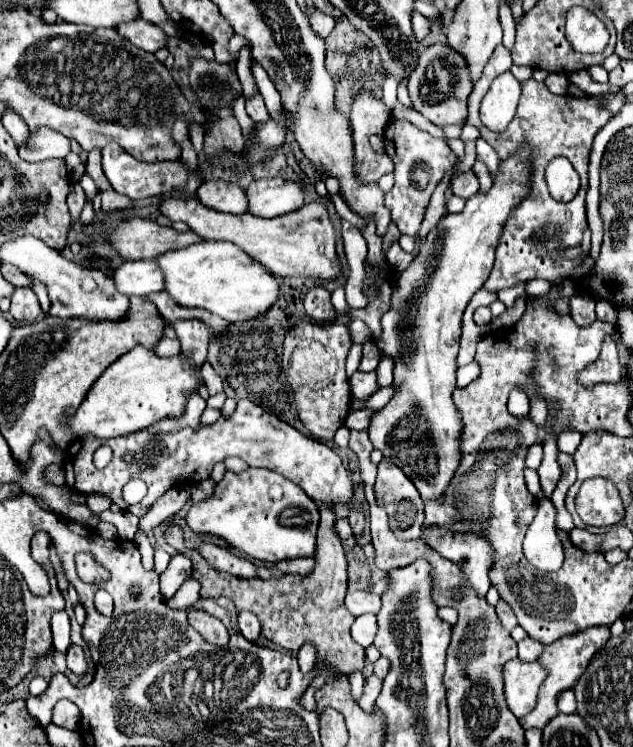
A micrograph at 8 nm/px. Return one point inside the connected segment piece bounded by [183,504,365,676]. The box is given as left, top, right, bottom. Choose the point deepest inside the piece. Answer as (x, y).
(294, 610)

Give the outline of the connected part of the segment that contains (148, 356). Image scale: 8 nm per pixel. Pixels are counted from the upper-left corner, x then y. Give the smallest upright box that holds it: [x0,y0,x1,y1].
[69,346,203,438]

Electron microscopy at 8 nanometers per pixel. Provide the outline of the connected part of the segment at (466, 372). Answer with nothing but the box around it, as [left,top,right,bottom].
[457,362,479,386]

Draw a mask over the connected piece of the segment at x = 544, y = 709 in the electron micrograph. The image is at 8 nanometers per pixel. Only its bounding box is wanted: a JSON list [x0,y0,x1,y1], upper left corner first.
[519,626,609,730]

